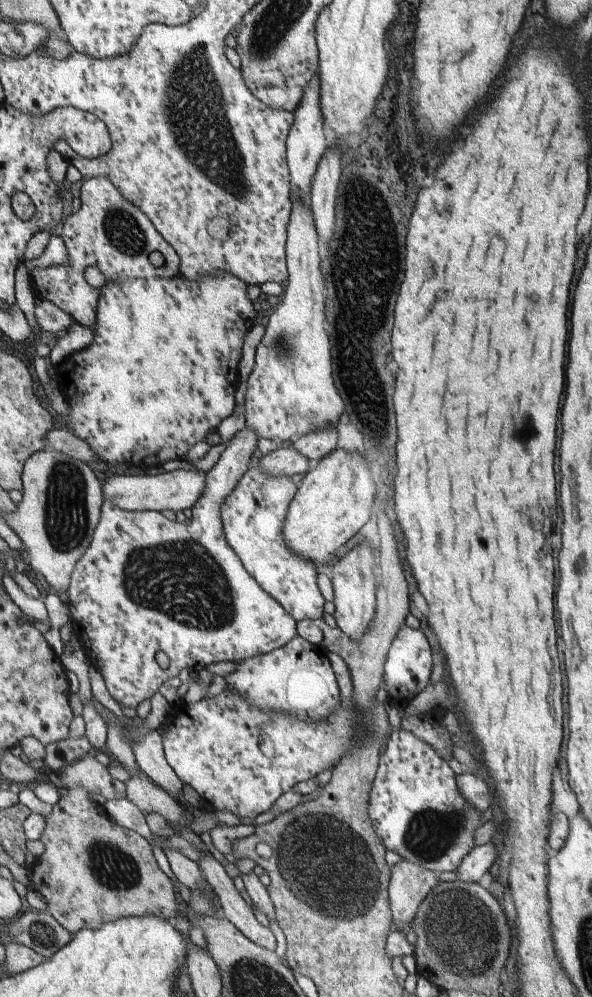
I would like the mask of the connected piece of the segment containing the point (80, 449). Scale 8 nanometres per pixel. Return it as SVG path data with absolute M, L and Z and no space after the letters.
M52 428L45 436L46 448L64 453L85 463L99 460L86 441L80 440L68 428Z

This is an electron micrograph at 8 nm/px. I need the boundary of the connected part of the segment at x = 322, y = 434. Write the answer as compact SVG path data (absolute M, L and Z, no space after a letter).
M326 427L300 437L292 446L307 460L322 460L337 448L336 427Z

